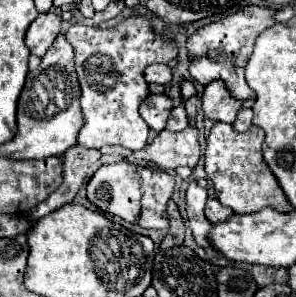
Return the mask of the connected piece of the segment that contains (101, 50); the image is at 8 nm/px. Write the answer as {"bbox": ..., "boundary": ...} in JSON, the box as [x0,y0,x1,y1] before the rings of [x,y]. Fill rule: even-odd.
{"bbox":[64,16,178,150],"boundary":[[[130,16],[112,28],[90,28],[74,24],[64,32],[74,48],[74,68],[80,82],[80,106],[84,126],[78,132],[78,144],[84,148],[124,146],[142,150],[148,144],[148,124],[140,118],[138,106],[146,100],[148,84],[142,76],[144,66],[176,58],[178,50],[172,42],[152,32],[152,26],[142,16]]]}

